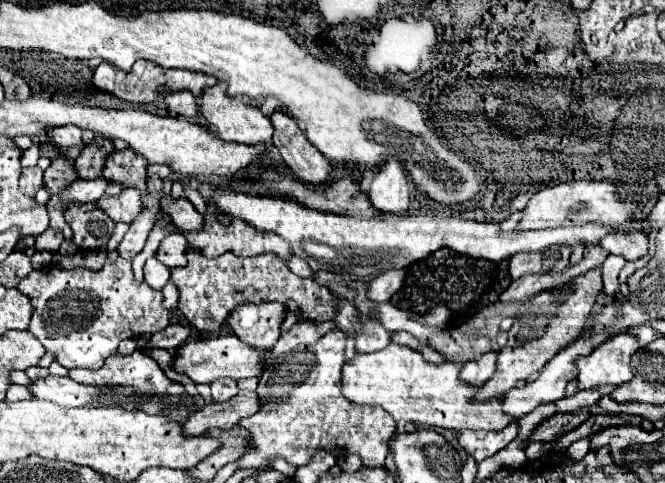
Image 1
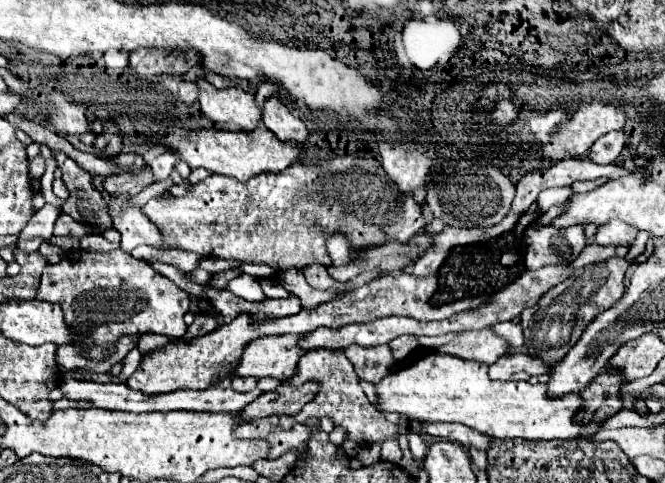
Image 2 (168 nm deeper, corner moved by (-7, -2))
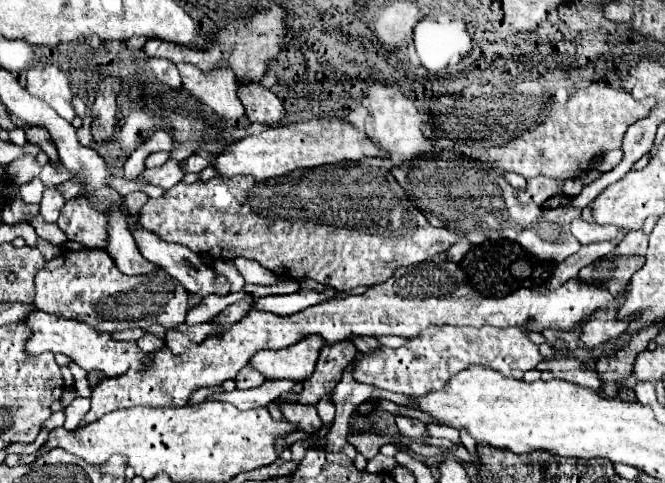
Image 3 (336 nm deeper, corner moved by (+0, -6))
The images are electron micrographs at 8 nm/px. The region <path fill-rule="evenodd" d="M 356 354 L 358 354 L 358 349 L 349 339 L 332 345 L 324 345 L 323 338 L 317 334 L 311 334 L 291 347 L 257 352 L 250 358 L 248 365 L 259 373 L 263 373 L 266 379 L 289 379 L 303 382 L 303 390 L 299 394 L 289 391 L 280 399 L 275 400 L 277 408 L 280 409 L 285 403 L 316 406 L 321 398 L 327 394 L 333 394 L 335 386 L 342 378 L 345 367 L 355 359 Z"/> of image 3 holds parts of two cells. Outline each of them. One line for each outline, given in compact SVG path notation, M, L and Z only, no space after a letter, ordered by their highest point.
M311 334L291 347L257 352L250 358L248 365L263 373L266 379L303 382L313 375L322 346L323 338Z
M349 339L321 347L313 375L303 381L303 390L299 394L289 391L275 400L275 406L281 408L285 403L310 406L316 404L327 394L333 394L335 386L342 378L345 367L355 359L358 349Z

